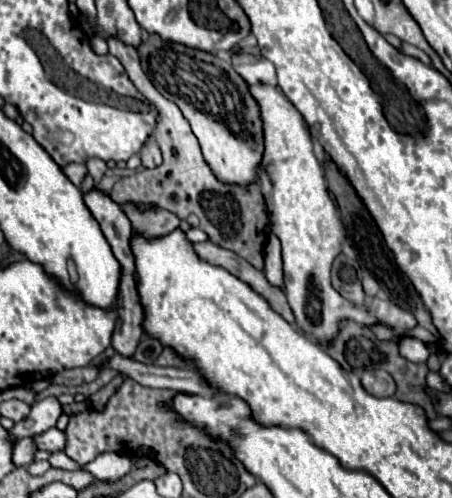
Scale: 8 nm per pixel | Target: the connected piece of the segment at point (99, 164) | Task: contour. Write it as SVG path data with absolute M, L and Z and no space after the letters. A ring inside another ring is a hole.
M94 158L94 160L88 160L88 164L86 164L86 168L88 168L88 174L94 178L94 184L98 184L100 182L100 178L104 176L104 172L106 172L106 162L104 160L98 160L98 158Z

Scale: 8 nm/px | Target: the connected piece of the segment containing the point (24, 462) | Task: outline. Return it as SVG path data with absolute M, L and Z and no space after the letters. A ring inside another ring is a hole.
M24 438L20 440L16 446L14 446L14 452L12 452L12 464L14 466L28 466L32 462L32 456L34 456L34 440L30 438Z

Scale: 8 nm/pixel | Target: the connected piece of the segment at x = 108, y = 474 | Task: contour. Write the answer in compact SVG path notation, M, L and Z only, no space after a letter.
M104 452L98 454L92 462L82 466L84 470L92 472L92 476L96 476L98 480L108 480L108 482L116 482L122 476L126 476L132 468L132 462L128 456L124 454L116 454L116 452Z

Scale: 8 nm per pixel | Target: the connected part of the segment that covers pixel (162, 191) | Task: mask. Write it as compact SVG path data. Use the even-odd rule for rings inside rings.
M108 40L108 46L110 46L110 54L116 56L122 62L122 66L126 68L126 72L128 72L130 80L134 82L134 86L138 88L138 92L156 108L158 116L156 116L154 138L156 138L156 142L162 150L162 158L164 158L164 162L154 170L136 170L134 174L120 178L114 184L110 198L120 206L130 204L130 202L154 202L160 208L174 212L182 220L188 218L190 214L196 214L200 220L198 228L208 234L210 242L214 242L226 250L232 250L234 254L238 254L246 262L250 262L254 268L264 270L262 250L264 250L264 244L266 244L266 238L270 232L270 224L268 224L268 214L266 214L266 206L264 206L258 184L252 184L250 188L222 184L210 172L210 166L202 158L198 140L196 140L188 120L182 116L180 108L174 102L166 100L142 72L138 50L122 44L120 40Z

